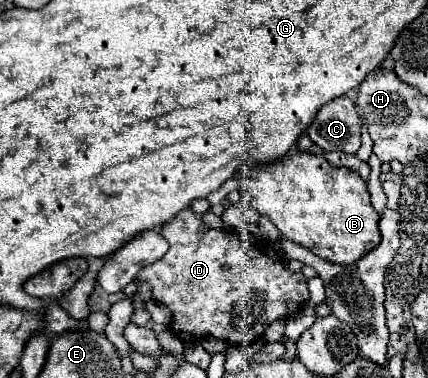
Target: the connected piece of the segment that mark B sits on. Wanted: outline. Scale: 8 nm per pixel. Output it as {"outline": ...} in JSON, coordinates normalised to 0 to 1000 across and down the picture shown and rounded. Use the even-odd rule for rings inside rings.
{"outline":[[[682,399],[678,410],[645,421],[636,431],[565,437],[561,452],[565,452],[565,500],[584,511],[584,548],[593,548],[607,569],[626,574],[668,632],[724,659],[752,685],[794,701],[818,701],[883,648],[888,638],[883,569],[864,537],[855,479],[846,479],[846,468],[832,452],[799,442],[790,447],[771,437],[752,410],[724,399]]]}

